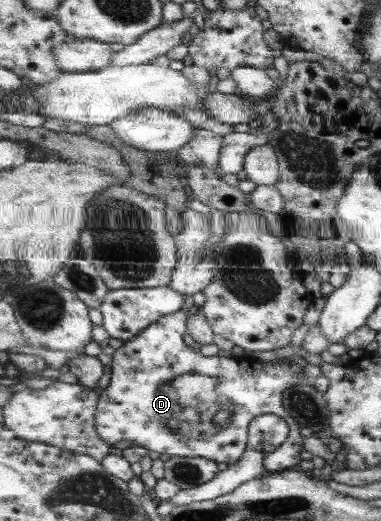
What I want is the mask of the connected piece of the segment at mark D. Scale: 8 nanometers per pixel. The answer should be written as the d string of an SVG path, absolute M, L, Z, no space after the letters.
M186 309L177 311L175 314L165 315L160 318L156 323L152 323L151 326L140 332L135 338L129 339L124 342L121 348L116 349L112 355L112 376L110 384L105 388L104 391L100 391L99 402L97 405L97 412L95 415L96 427L99 431L100 437L107 440L109 444L116 445L120 441L131 441L133 445L142 446L150 451L156 451L159 454L167 453L170 457L203 457L208 458L218 463L226 463L229 465L238 463L246 453L249 446L249 426L254 418L259 415L276 414L283 417L291 427L288 439L272 453L269 453L263 461L263 467L268 472L282 472L283 470L290 470L296 468L300 461L306 456L304 450L304 436L302 431L304 428L294 419L283 406L283 393L293 389L306 382L306 373L304 373L303 367L299 367L297 364L284 363L283 360L278 359L275 361L261 361L251 357L239 357L232 354L223 354L222 352L217 353L214 356L205 357L192 346L184 343L184 335L187 331L187 321L189 314Z

